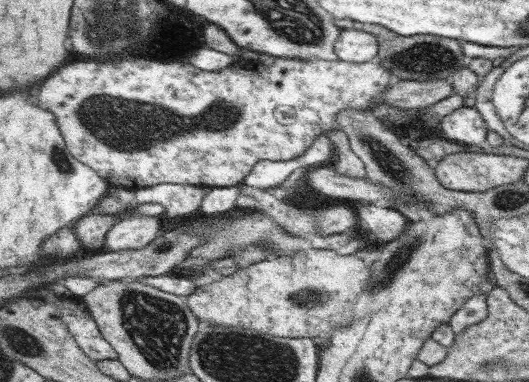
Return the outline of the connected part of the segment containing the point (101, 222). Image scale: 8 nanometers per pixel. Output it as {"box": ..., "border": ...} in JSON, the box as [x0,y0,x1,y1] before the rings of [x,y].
{"box":[72,214,118,250],"border":[[[86,214],[74,228],[72,232],[76,238],[82,240],[84,250],[98,250],[104,246],[106,232],[114,226],[114,220],[118,216],[98,216],[98,214]]]}

